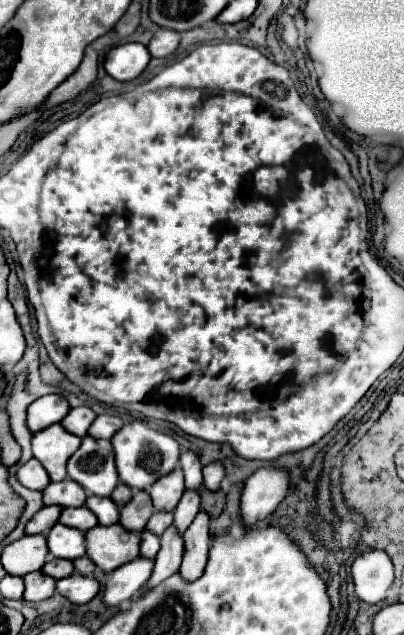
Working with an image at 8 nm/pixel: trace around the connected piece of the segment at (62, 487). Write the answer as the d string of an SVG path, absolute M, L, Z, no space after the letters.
M65 478L61 482L51 482L45 490L43 490L43 502L49 504L59 504L65 508L71 506L83 506L87 500L87 494L83 490L81 484L75 484L75 480Z

